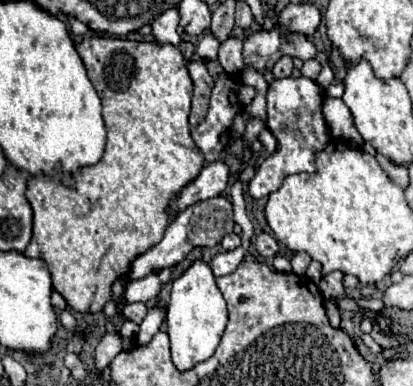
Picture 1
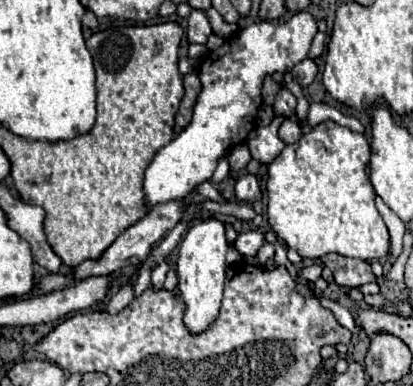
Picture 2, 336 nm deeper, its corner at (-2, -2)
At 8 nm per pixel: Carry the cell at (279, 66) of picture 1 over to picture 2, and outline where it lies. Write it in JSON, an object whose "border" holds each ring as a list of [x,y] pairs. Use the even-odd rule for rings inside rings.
{"border":[[[282,86],[282,90],[276,94],[274,114],[290,118],[290,116],[294,116],[294,110],[296,110],[296,98],[294,98],[294,94],[286,86]]]}

